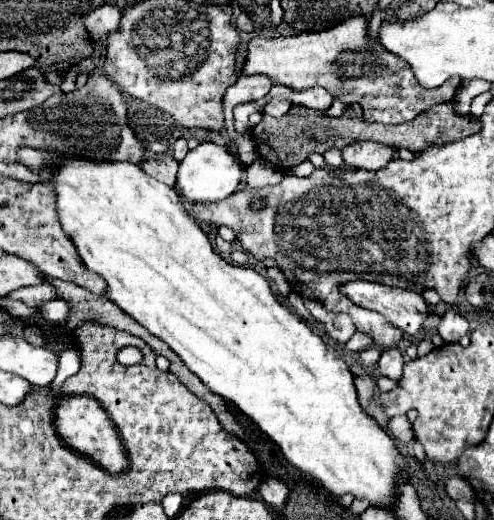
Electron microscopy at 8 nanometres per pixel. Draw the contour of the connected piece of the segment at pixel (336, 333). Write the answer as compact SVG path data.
M323 310L323 312L317 316L317 320L325 326L325 332L327 332L335 342L347 342L347 340L355 334L355 326L353 326L353 320L349 318L349 314Z

